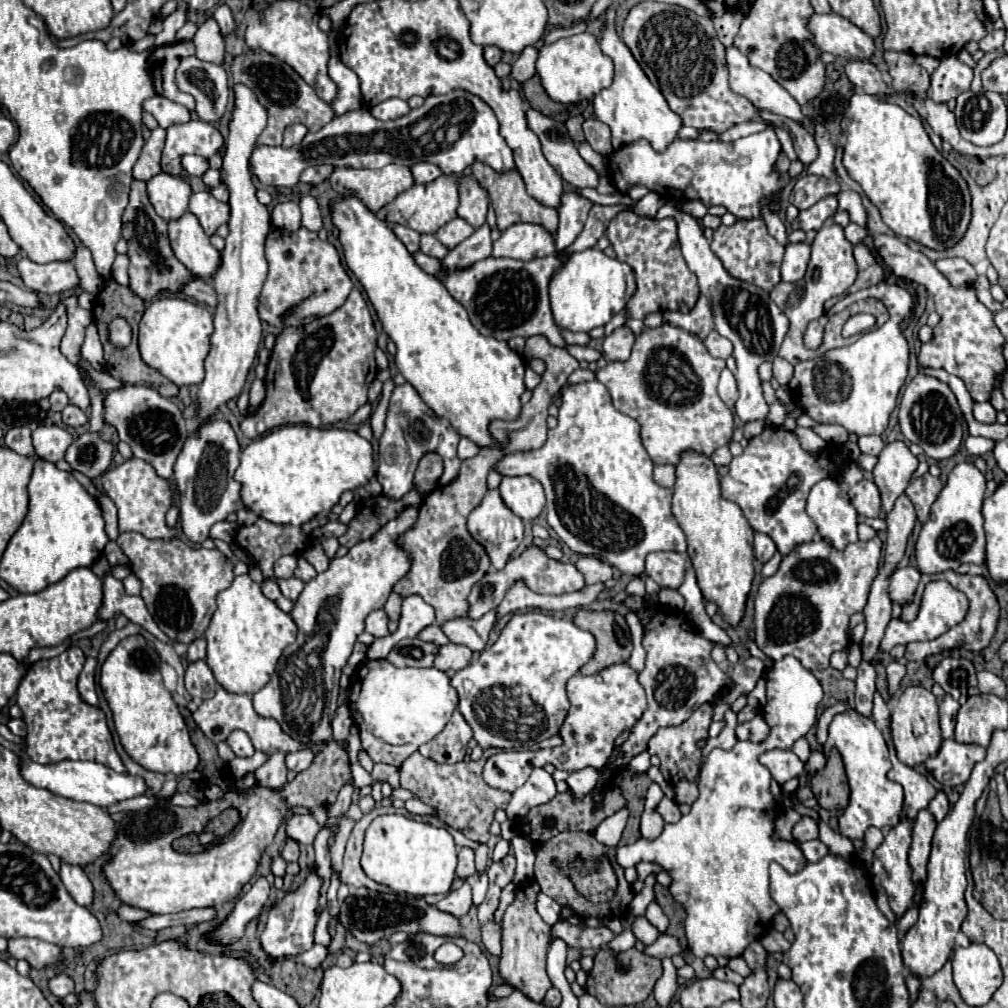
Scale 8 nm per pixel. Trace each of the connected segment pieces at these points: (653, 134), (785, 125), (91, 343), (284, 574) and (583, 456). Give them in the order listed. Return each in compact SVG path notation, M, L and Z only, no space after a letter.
M606 9L602 37L598 41L604 55L608 55L614 61L614 67L616 67L614 83L610 87L602 89L594 97L594 113L600 121L604 121L612 129L614 149L618 149L626 143L634 143L638 139L648 139L656 151L664 151L676 139L676 133L682 127L682 121L678 119L678 115L674 115L674 111L670 111L662 93L650 83L650 79L646 77L646 73L642 71L642 67L638 65L638 61L626 47L626 43L616 33L614 15L616 15L614 9Z
M766 109L760 111L760 117L766 121L766 123L772 123L776 127L782 127L784 131L790 133L792 141L794 141L794 149L798 153L798 159L804 163L804 165L810 165L816 157L818 157L818 147L816 147L816 141L814 141L814 135L806 131L806 127L802 127L798 121L794 119L788 119L788 117L782 117L782 115L774 115Z
M90 323L86 327L86 337L84 337L84 343L80 347L80 353L84 359L88 359L98 371L102 371L102 365L104 365L104 359L102 359L102 345L100 345L100 339L98 339L98 331L96 331L96 325Z
M286 555L278 559L274 565L276 579L290 579L294 575L294 569L296 569L296 555Z
M596 379L562 389L558 425L548 431L548 439L540 449L508 453L494 465L500 475L530 475L542 483L546 491L548 525L564 545L578 555L600 557L630 577L644 573L644 559L652 551L686 551L686 537L670 511L672 489L664 489L652 479L652 467L652 459L640 441L638 421L616 411L610 393Z

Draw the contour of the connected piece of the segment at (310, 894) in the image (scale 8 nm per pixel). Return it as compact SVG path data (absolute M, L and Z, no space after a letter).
M310 865L308 869L310 869L310 873L306 875L304 883L296 891L286 893L284 899L274 909L268 911L266 925L260 933L260 945L266 951L270 963L300 955L314 945L314 927L318 921L318 907L320 907L318 899L320 899L322 877L316 873L316 865Z

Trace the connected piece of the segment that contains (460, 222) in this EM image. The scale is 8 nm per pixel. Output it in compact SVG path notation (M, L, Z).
M456 217L456 219L452 219L450 223L446 223L444 227L440 227L436 231L436 239L440 243L444 243L444 247L454 249L458 243L462 243L466 237L470 237L472 231L474 231L474 227L470 227L464 219Z

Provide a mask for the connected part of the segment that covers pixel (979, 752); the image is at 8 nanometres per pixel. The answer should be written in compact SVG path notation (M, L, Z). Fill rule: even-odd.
M944 739L936 757L930 757L924 765L942 785L962 785L968 781L974 763L986 757L986 749L978 745L962 745L954 739Z

